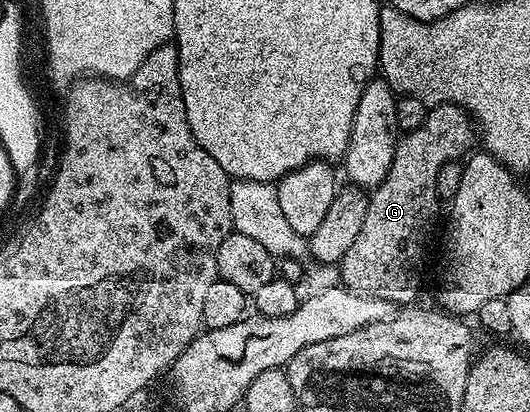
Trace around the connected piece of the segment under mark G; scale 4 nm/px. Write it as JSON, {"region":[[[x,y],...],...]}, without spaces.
{"region":[[[454,103],[431,106],[423,123],[399,138],[386,180],[373,188],[364,225],[360,225],[360,234],[342,258],[341,286],[361,295],[379,295],[395,305],[413,304],[410,302],[417,297],[422,283],[426,234],[433,229],[440,206],[436,177],[440,177],[440,169],[446,163],[461,160],[473,143],[476,143],[476,124],[466,110]]]}

